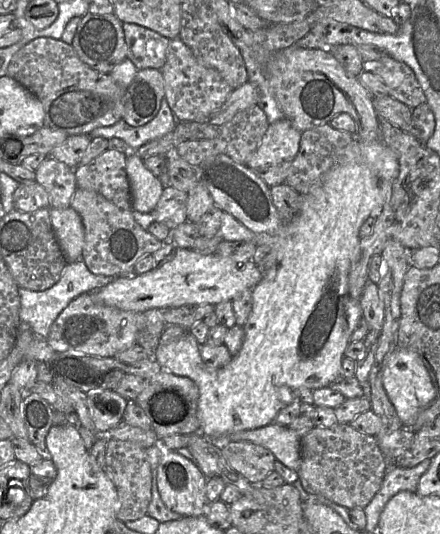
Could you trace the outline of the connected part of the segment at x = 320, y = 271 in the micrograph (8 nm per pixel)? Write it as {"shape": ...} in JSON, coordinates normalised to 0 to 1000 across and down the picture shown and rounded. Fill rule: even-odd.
{"shape":[[[805,260],[802,266],[789,275],[782,290],[775,294],[770,305],[755,315],[741,331],[732,346],[707,358],[700,363],[684,365],[686,378],[675,403],[657,416],[645,416],[634,434],[616,440],[607,436],[577,436],[561,429],[527,403],[507,397],[502,406],[502,425],[495,434],[495,442],[505,449],[514,451],[559,451],[573,453],[584,461],[605,459],[614,463],[616,470],[625,476],[625,491],[607,509],[598,515],[595,524],[575,537],[573,543],[573,582],[552,609],[555,616],[555,639],[543,661],[532,667],[525,678],[502,691],[480,691],[470,687],[455,665],[455,648],[443,631],[420,614],[407,609],[380,609],[375,610],[357,654],[350,659],[348,670],[364,682],[368,693],[393,699],[405,704],[418,704],[436,710],[450,725],[452,747],[448,760],[448,779],[455,790],[455,811],[466,818],[486,824],[507,816],[555,805],[570,805],[605,798],[620,792],[632,772],[650,758],[634,745],[634,728],[641,723],[657,725],[664,732],[682,728],[684,725],[698,725],[705,728],[720,728],[745,725],[766,708],[775,704],[775,682],[782,667],[782,655],[795,640],[795,629],[805,620],[816,597],[825,594],[818,575],[816,560],[805,560],[795,554],[791,543],[791,513],[798,496],[809,487],[814,476],[818,442],[816,431],[830,412],[839,406],[855,408],[864,403],[875,378],[884,373],[891,354],[891,345],[902,333],[907,324],[907,305],[898,285],[882,275],[866,260],[857,260],[841,266],[818,266]]]}

